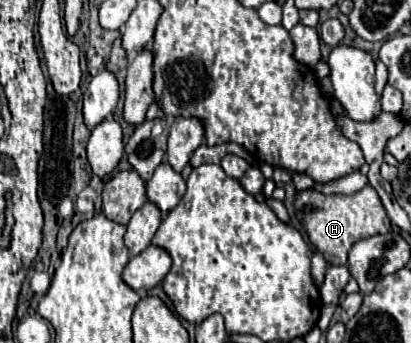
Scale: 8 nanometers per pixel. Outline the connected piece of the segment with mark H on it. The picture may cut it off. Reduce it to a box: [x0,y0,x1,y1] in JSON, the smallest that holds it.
[294,185,392,265]

